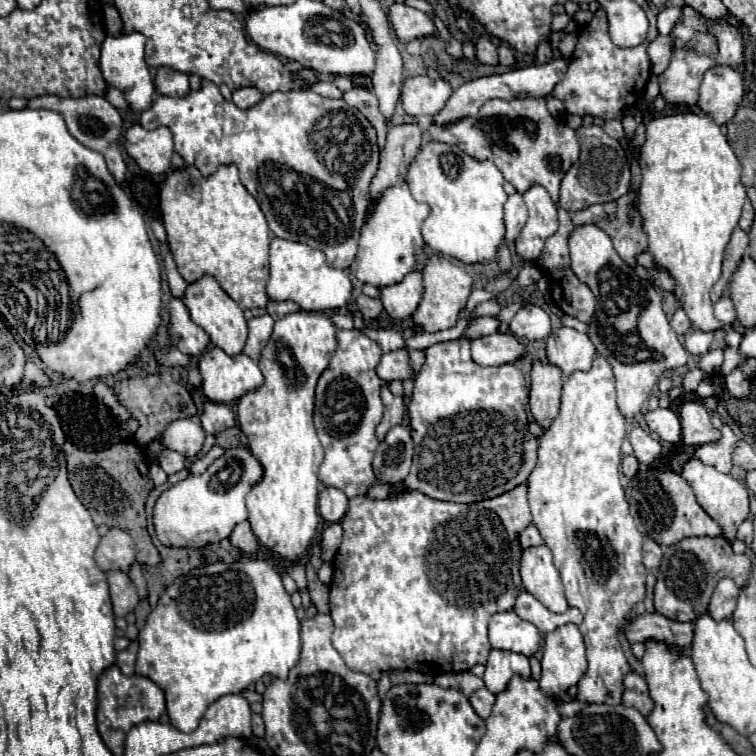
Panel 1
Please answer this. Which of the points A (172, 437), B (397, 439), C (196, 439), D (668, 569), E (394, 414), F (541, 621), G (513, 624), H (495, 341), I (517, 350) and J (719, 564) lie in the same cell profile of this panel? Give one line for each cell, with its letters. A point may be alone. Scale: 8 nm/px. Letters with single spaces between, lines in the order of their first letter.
A C
B
D J
E
F
G
H I

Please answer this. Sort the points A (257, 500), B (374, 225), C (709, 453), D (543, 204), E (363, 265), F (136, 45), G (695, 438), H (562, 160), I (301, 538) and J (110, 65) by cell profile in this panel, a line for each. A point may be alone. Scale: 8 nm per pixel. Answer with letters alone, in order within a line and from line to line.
A I
B E
C
D
F J
G
H

